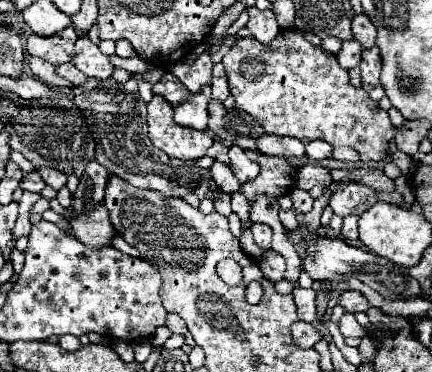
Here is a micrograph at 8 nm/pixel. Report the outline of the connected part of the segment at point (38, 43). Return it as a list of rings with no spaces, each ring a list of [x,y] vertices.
[[[72,27],[56,33],[54,37],[38,37],[30,35],[26,49],[30,55],[36,55],[52,65],[62,65],[72,59],[72,49],[76,41],[76,31]]]

